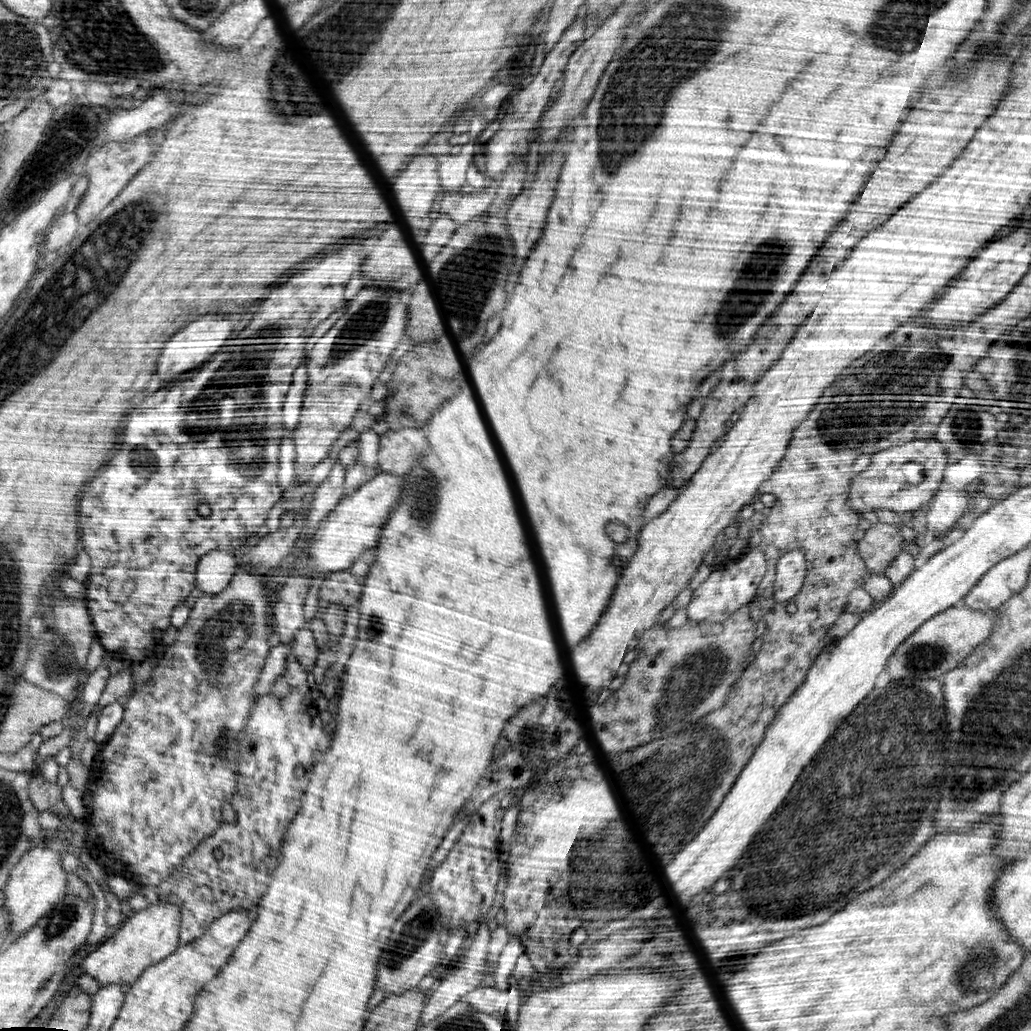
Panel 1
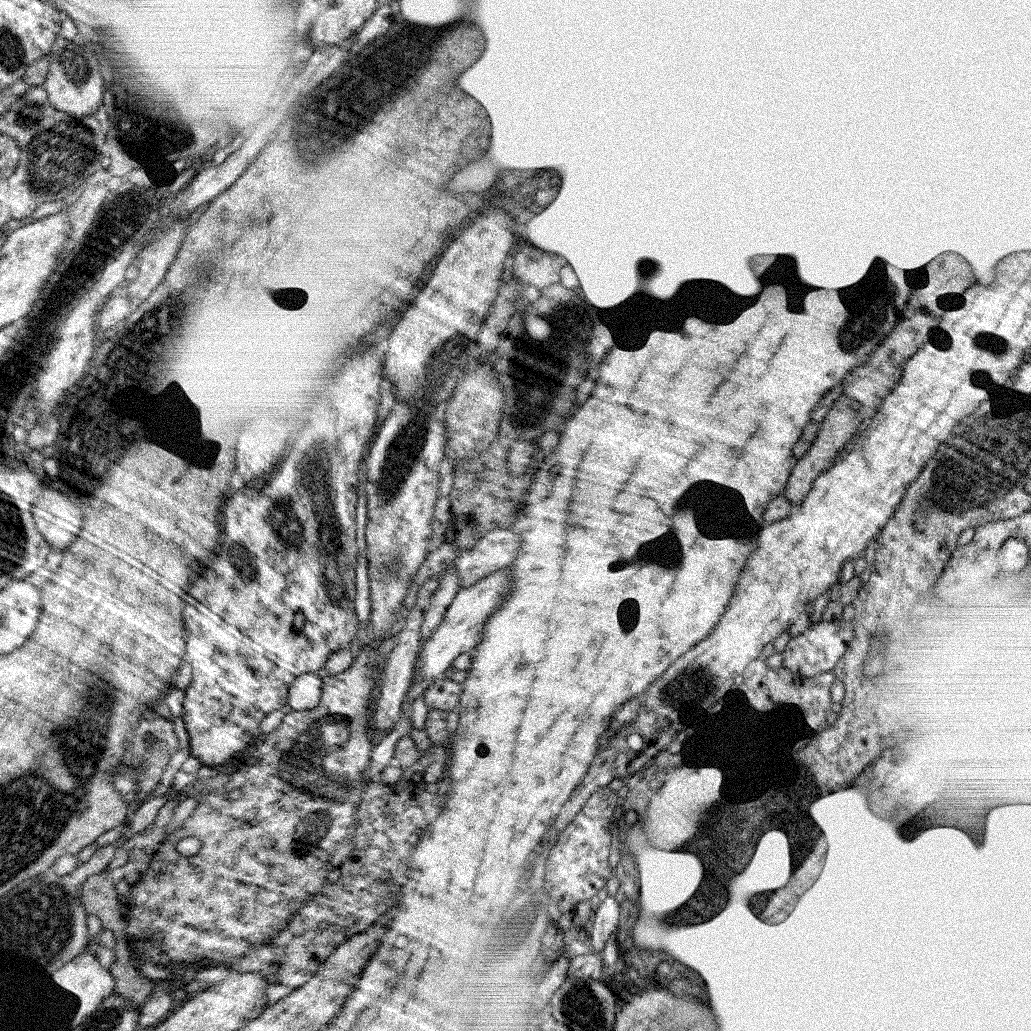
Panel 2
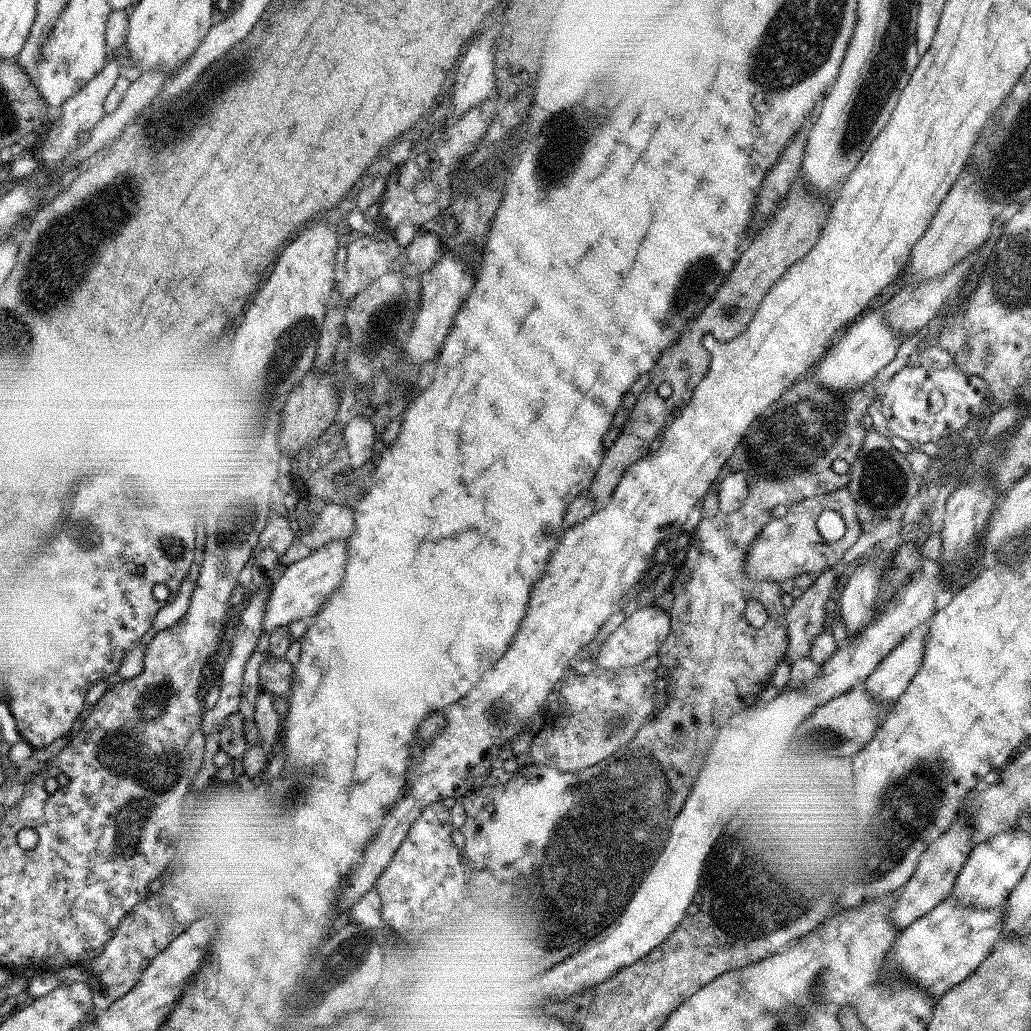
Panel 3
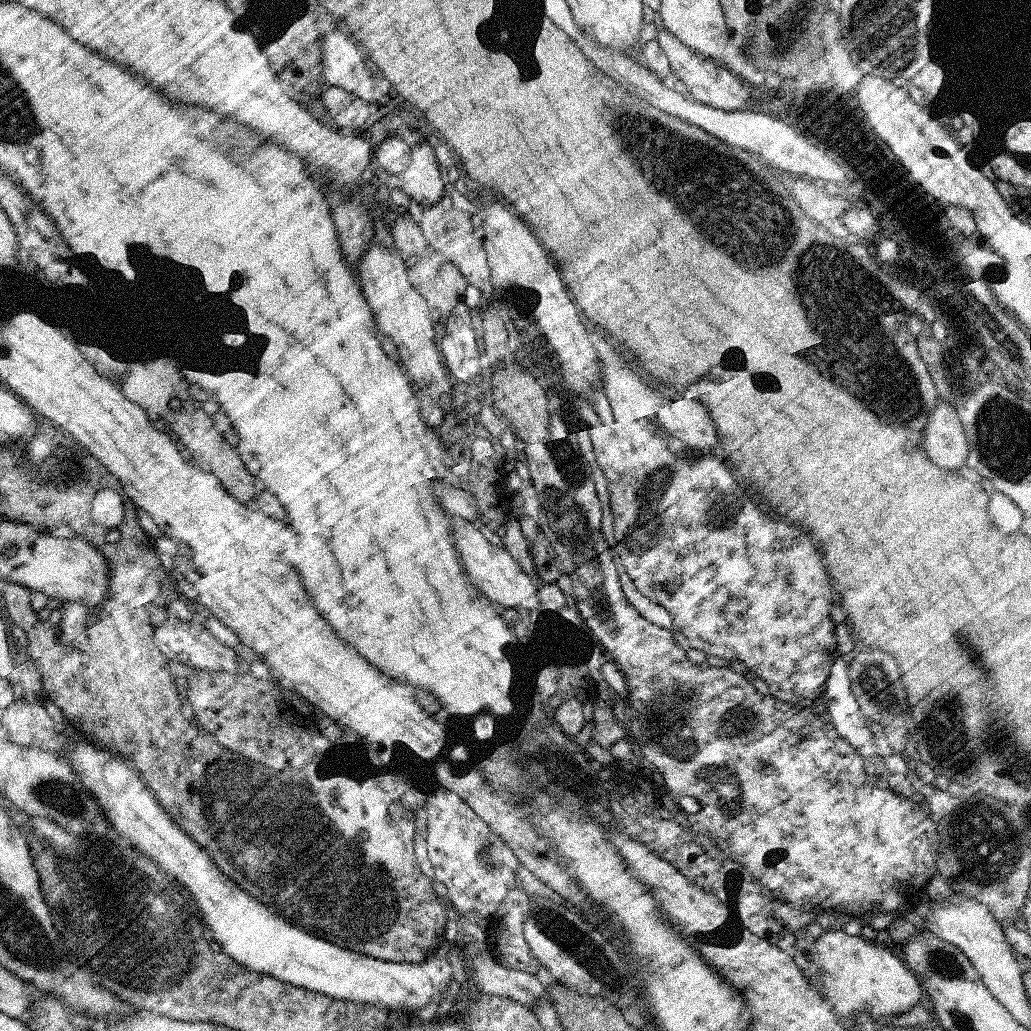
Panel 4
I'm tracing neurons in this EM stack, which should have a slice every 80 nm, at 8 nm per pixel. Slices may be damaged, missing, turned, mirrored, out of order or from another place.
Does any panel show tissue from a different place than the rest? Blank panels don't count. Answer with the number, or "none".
none

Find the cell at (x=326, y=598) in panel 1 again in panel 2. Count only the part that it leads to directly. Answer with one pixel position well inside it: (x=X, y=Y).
(x=442, y=694)

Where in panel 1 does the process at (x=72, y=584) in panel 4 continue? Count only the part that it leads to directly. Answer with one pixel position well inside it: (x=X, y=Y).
(x=880, y=487)

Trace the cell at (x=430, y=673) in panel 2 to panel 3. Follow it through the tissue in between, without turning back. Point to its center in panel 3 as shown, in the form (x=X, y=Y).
(x=301, y=593)

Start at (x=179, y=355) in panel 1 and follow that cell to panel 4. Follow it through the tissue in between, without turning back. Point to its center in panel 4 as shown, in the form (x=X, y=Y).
(x=683, y=421)

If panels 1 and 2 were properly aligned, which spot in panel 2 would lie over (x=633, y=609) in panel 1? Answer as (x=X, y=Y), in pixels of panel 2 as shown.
(x=755, y=605)

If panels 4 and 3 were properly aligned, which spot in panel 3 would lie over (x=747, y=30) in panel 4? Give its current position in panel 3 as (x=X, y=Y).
(x=23, y=94)

